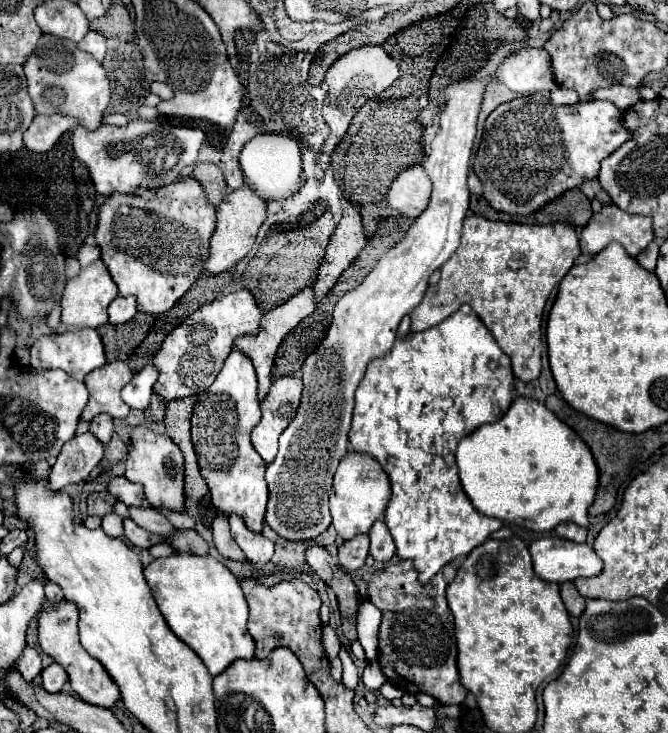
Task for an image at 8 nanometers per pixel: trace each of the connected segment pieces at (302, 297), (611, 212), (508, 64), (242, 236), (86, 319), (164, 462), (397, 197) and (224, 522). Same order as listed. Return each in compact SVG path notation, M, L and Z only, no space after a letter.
M310 287L302 289L300 293L296 293L294 297L290 297L284 305L268 311L264 317L262 317L262 323L260 323L260 331L256 335L242 335L234 341L234 347L238 351L242 351L254 365L256 369L256 377L258 377L258 397L260 401L268 395L268 389L272 385L272 365L274 365L274 357L276 357L276 351L282 343L282 339L308 315L312 315L316 309L316 303L314 303L314 291Z
M614 203L604 205L600 213L594 213L588 225L580 231L582 253L590 255L596 255L612 241L618 241L630 257L636 257L652 239L652 219L626 213Z
M522 49L514 55L510 55L496 71L498 81L504 81L504 85L508 85L510 89L514 87L516 93L538 93L538 91L552 91L556 87L554 75L552 75L552 67L550 67L550 55L544 49Z
M242 187L242 189L236 189L230 195L224 197L224 201L216 209L216 215L218 215L216 231L214 231L212 239L210 239L208 261L204 263L204 269L210 275L218 275L222 271L228 271L240 259L246 257L246 253L252 249L252 245L256 241L256 235L258 235L258 229L260 229L262 221L266 219L266 203L252 189Z
M102 259L94 261L88 267L82 267L82 271L68 279L64 293L62 293L62 323L68 327L94 327L98 329L100 325L108 323L108 305L112 303L112 299L118 297L118 287L114 283L114 279L110 277L110 271L106 271L106 265L102 263Z
M144 425L132 429L126 457L126 479L144 485L144 493L152 507L184 511L184 457L168 435L150 431Z
M414 165L394 179L392 187L386 193L386 203L392 209L400 211L404 217L416 219L430 201L430 189L432 183L422 165Z
M218 515L212 523L212 533L214 533L214 545L218 549L220 555L224 555L226 559L238 561L238 563L246 563L246 555L240 551L240 547L236 547L236 541L230 535L230 527L228 527L228 519L224 515Z

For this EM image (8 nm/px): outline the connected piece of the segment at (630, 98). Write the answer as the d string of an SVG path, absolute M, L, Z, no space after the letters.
M614 85L612 89L598 89L594 95L596 95L596 99L608 99L608 101L612 101L620 111L626 111L628 107L632 107L634 103L640 101L638 89L622 87L622 85Z

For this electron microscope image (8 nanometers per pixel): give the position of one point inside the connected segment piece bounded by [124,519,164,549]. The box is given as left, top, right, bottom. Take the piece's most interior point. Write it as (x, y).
(136, 535)

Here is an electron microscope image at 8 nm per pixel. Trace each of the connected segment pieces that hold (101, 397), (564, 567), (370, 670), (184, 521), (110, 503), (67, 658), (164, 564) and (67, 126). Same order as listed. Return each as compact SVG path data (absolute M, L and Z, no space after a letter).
M124 361L106 363L104 367L86 375L86 387L90 391L90 399L80 415L82 421L92 421L100 413L108 413L112 417L124 419L130 407L122 401L120 391L132 379L132 371Z
M556 535L540 537L530 545L530 553L534 571L544 581L564 583L602 573L602 559L586 543L574 543Z
M372 661L366 665L364 673L362 673L362 683L370 689L370 691L378 691L384 683L384 673L380 671L380 663L378 661Z
M163 510L163 514L167 517L167 519L172 523L172 525L177 529L194 529L195 521L193 518L188 516L187 514L178 513L178 512L168 512Z
M92 493L88 497L88 515L98 515L104 517L108 513L112 513L116 499L110 493Z
M44 601L44 607L42 607L40 619L38 619L38 635L40 635L42 649L56 663L60 663L66 669L66 673L70 677L70 685L82 701L86 701L90 705L98 705L98 707L108 707L108 709L114 707L114 703L120 699L120 689L116 687L116 683L112 683L112 677L104 671L104 667L96 659L92 659L88 655L88 651L84 651L84 647L80 645L78 609L74 607L74 603L60 601L58 605L52 605L52 603Z
M174 553L170 557L154 559L144 569L146 581L156 597L156 603L168 623L168 627L174 631L178 639L182 639L208 667L210 673L220 675L232 661L236 659L252 659L254 657L254 639L246 631L248 621L248 603L242 595L240 581L212 555L184 555Z
M36 115L24 131L24 145L34 153L46 153L54 147L62 133L76 127L76 121L64 115Z

